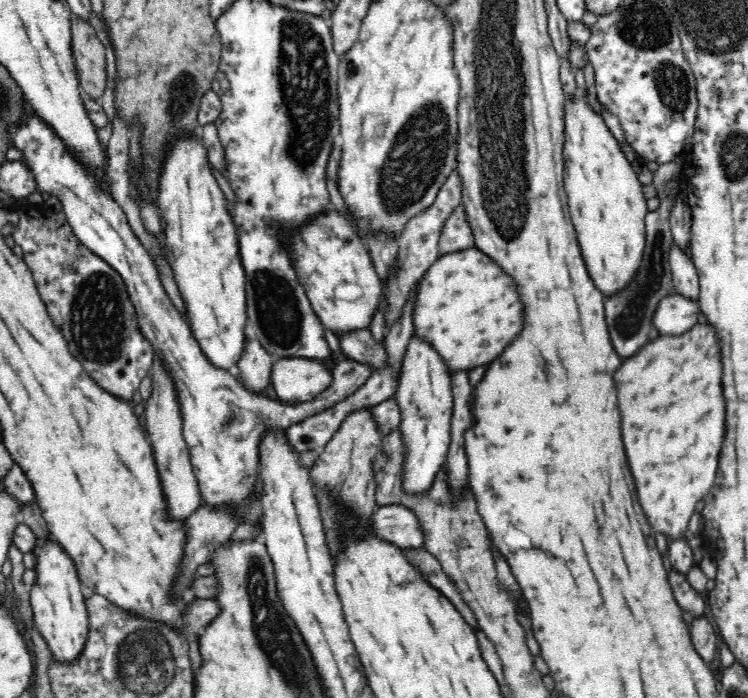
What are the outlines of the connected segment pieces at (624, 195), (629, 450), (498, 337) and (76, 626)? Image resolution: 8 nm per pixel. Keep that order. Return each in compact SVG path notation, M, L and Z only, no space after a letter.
M572 96L564 102L564 176L563 185L567 195L569 214L580 244L588 275L603 296L614 296L624 290L638 275L646 247L645 216L647 200L632 165L620 149L619 142L601 115L598 115L582 97Z
M698 323L681 336L664 336L650 341L614 374L622 414L622 438L639 503L654 532L664 534L672 541L689 531L687 526L694 514L694 506L708 495L716 481L726 432L718 338L714 327Z
M475 245L439 256L419 280L413 310L416 337L432 344L449 373L492 362L522 330L522 304L514 282Z
M36 538L37 547L32 551L37 556L36 582L30 588L30 603L33 610L33 622L38 632L44 637L48 648L51 650L53 660L68 664L74 662L88 640L89 618L87 613L87 591L81 584L77 568L73 560L64 552L64 549L51 538L49 541L42 541Z

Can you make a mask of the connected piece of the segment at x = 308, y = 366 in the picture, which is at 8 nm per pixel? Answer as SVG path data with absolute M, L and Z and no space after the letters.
M280 358L273 364L269 390L284 404L298 404L326 390L332 379L331 369L322 360Z

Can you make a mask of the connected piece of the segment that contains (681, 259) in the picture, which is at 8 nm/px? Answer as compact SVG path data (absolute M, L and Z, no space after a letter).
M674 244L670 248L670 267L675 292L684 298L698 302L700 294L699 277L691 258L682 252L682 248Z

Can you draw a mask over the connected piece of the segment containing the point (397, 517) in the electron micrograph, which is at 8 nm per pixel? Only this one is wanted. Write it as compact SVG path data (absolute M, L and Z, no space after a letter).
M402 505L376 508L371 516L373 533L384 542L405 549L424 549L424 537L417 516Z

